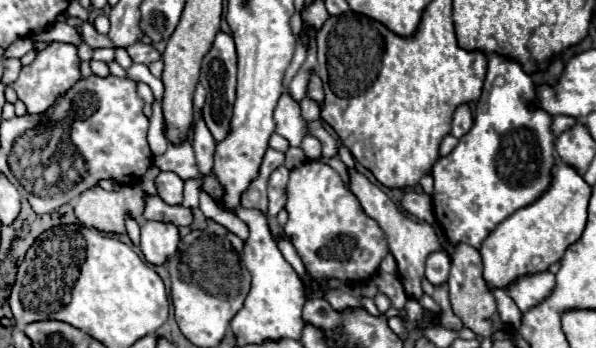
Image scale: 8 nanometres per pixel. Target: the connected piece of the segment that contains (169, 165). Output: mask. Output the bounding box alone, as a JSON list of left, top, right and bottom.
[154,140,198,180]

